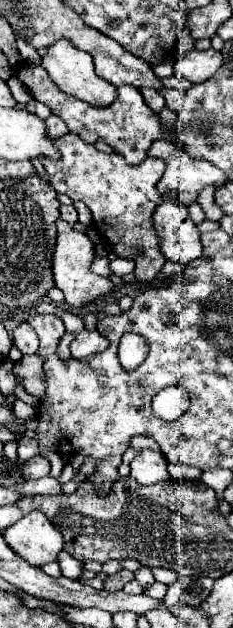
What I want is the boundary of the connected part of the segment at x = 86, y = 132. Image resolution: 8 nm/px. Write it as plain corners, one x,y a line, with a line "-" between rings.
27,64
27,66
19,68
17,76
35,100
47,104
53,114
63,118
63,122
69,126
69,132
77,132
89,144
95,144
99,138
105,140
109,146
115,148
115,152
119,152
127,160
127,164
141,164
147,158
147,150
149,150
149,144
153,144
153,140
169,140
169,134
165,134
159,114
155,114
145,104
141,92
133,86
119,88
117,100
111,106
93,108
87,102
81,102
75,96
61,92
61,88
57,88
57,84
53,84
53,80
49,78
49,74
45,72
43,66

